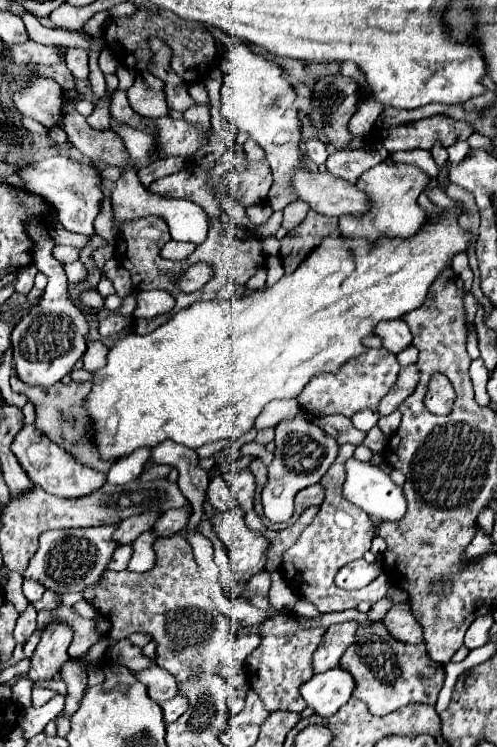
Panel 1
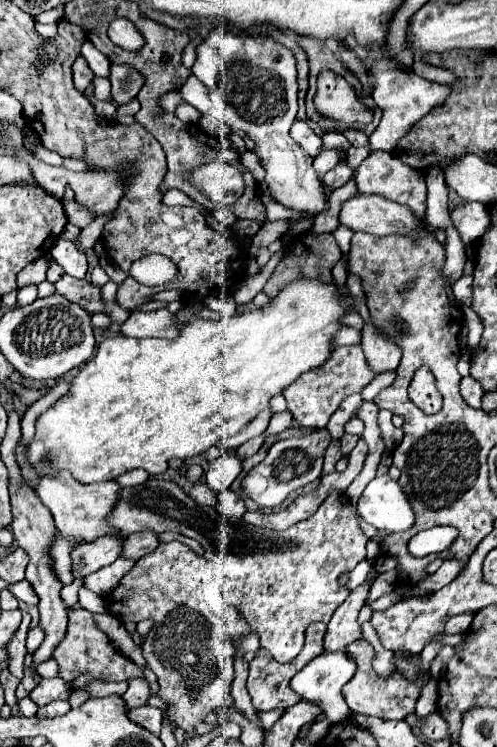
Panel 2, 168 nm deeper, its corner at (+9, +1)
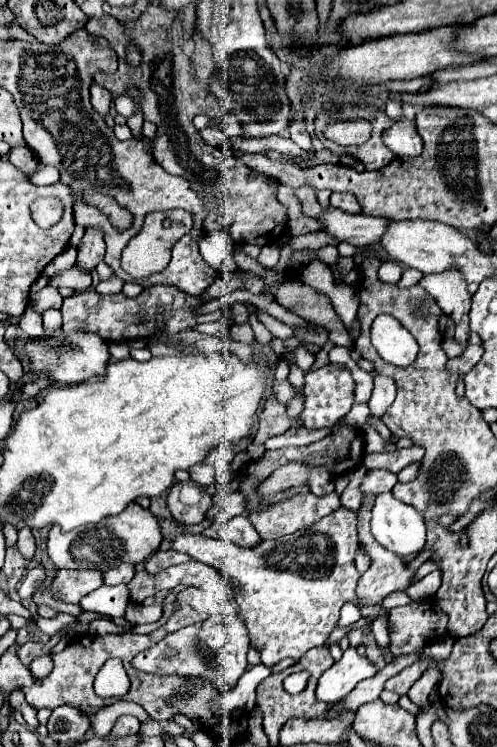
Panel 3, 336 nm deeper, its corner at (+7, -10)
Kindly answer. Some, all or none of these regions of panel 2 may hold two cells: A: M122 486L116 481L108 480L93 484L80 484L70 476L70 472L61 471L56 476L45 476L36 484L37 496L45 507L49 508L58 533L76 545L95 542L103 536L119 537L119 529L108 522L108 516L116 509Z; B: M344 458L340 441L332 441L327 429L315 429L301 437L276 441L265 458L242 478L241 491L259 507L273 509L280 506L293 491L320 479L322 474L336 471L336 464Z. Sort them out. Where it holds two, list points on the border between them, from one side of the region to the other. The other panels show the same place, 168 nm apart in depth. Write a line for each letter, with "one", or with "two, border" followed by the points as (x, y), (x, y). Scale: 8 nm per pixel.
A: one
B: two, border (331, 440), (324, 451), (322, 473)

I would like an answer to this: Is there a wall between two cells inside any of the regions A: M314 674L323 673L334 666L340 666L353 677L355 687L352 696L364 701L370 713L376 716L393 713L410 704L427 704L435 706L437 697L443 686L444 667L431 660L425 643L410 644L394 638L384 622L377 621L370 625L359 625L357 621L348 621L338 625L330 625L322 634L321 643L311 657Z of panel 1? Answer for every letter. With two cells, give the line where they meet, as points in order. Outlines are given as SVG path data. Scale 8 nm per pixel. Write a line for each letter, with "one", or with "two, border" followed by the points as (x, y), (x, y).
A: two, border (358, 624), (354, 634), (355, 639), (339, 658), (339, 665)

